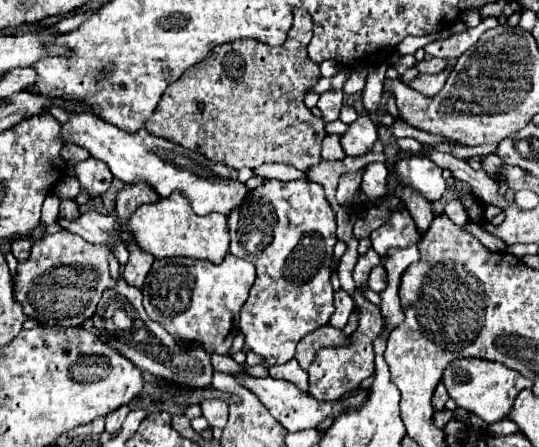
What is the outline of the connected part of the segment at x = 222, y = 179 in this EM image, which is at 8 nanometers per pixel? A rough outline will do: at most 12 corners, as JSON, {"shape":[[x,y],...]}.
{"shape":[[71,114],[61,140],[125,184],[195,214],[227,216],[249,192],[237,170],[97,116]]}

